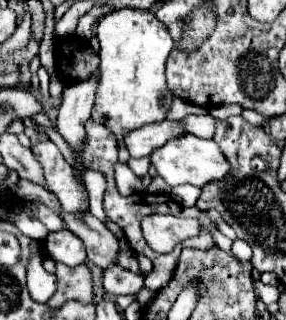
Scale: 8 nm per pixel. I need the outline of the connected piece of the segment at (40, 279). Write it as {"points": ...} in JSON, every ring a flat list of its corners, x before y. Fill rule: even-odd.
{"points":[[32,255,30,263,28,263,28,291,30,297,38,303,46,303,54,291,56,291,58,283,56,283,56,275,46,273,46,269,42,267,42,255]]}

